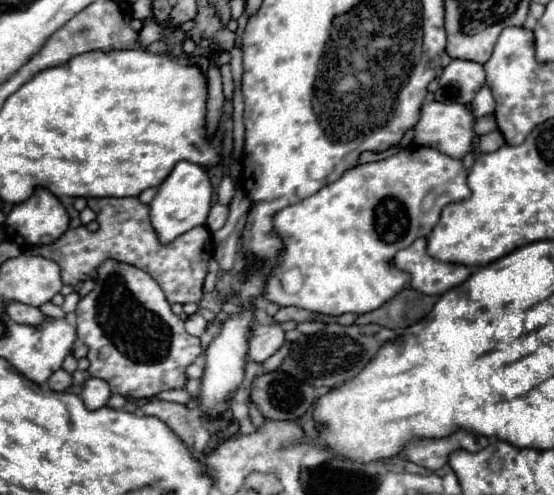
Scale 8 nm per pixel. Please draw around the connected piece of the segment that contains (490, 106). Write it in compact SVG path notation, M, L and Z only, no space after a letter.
M483 85L477 95L473 97L471 101L471 111L473 115L479 119L479 117L485 117L485 115L493 115L495 111L495 99L491 95L491 89L487 85Z

